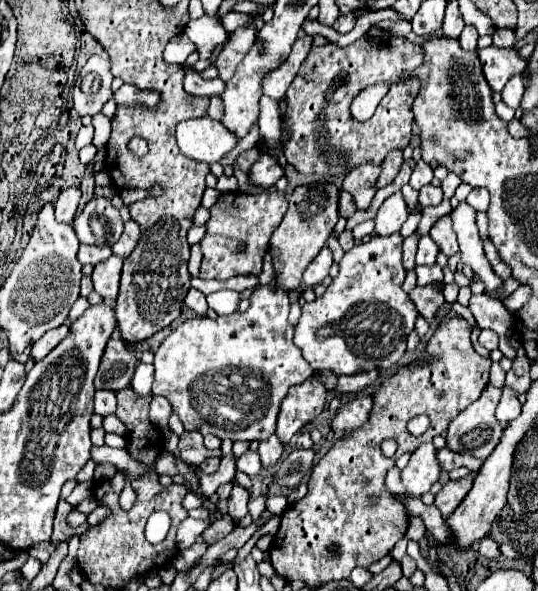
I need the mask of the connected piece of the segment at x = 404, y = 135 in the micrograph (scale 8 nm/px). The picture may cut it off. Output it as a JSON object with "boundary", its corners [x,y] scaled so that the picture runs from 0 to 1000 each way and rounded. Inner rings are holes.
{"boundary":[[[673,63],[662,73],[647,80],[628,80],[621,73],[610,73],[602,80],[580,80],[569,103],[561,107],[550,134],[532,154],[535,171],[535,195],[532,208],[543,222],[543,235],[528,242],[528,266],[539,279],[550,283],[550,289],[576,296],[576,293],[606,293],[625,296],[632,289],[651,289],[654,283],[665,283],[677,272],[691,272],[706,279],[714,266],[725,255],[751,252],[762,242],[762,222],[766,222],[766,174],[777,161],[781,137],[773,130],[747,134],[751,124],[766,124],[784,107],[784,80],[773,73],[762,73],[747,63]],[[699,140],[721,140],[721,157],[714,161],[710,174],[703,178],[691,201],[665,208],[651,195],[651,174],[654,168],[680,147]]]}

